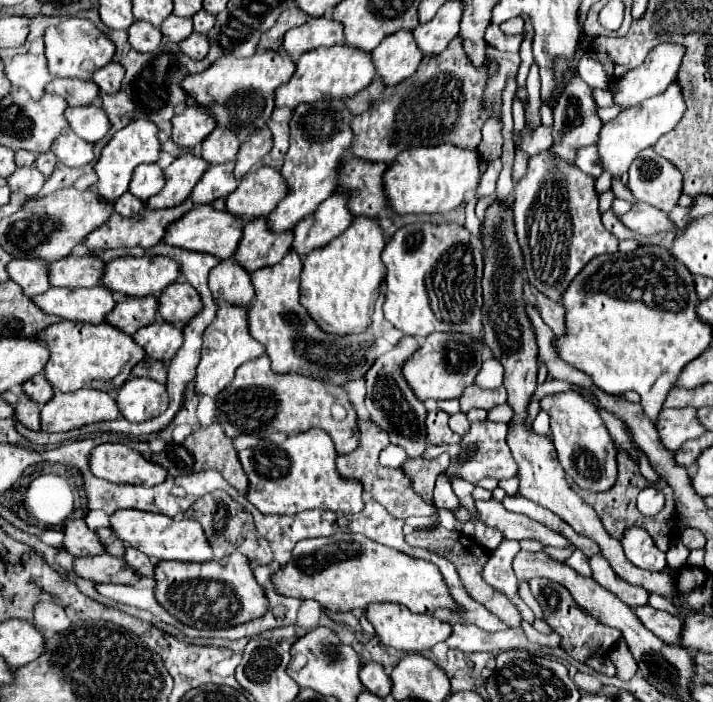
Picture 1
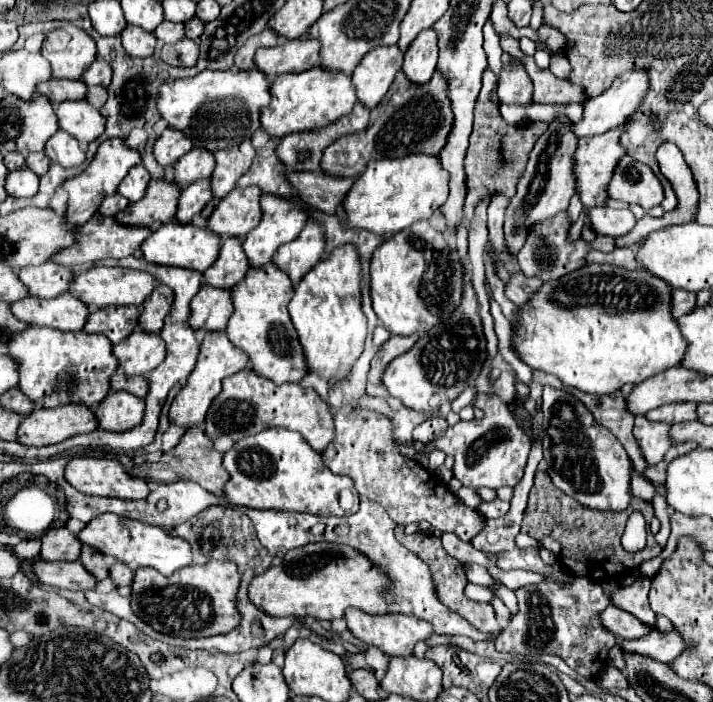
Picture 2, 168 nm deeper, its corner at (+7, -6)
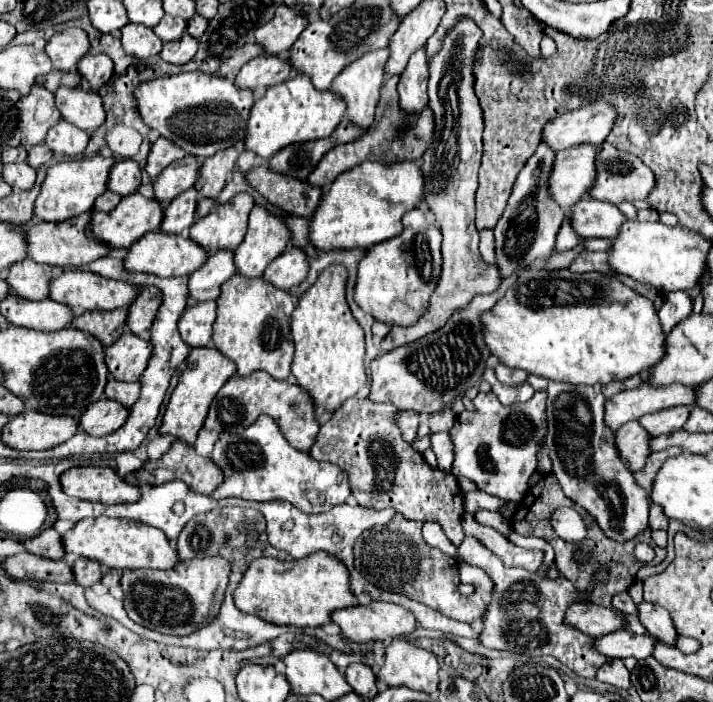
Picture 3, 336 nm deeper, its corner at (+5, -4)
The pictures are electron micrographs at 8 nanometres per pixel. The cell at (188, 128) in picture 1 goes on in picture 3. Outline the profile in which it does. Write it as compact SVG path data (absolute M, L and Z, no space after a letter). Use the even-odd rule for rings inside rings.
M160 137L160 139L156 139L156 143L150 149L146 171L154 179L164 167L168 167L176 159L182 159L184 155L186 155L186 151L182 147L178 147L174 141L168 141L168 139Z

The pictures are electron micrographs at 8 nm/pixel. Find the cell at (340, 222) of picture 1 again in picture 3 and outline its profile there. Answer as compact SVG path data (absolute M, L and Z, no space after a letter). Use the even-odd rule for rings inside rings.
M290 247L268 265L268 269L264 271L264 279L278 289L286 291L290 289L294 301L297 302L296 285L300 285L306 279L308 269L310 265L308 265L308 255L304 255L304 249Z

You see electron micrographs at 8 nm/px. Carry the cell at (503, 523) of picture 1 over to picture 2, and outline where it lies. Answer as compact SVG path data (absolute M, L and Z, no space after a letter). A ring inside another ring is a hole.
M352 409L350 413L336 413L334 423L336 435L320 453L322 461L332 473L350 475L356 481L358 493L378 501L396 523L408 525L428 521L434 529L454 533L462 541L470 541L484 529L486 521L478 511L466 507L446 483L428 473L418 461L412 461L400 453L394 437L394 425L386 415L368 409Z

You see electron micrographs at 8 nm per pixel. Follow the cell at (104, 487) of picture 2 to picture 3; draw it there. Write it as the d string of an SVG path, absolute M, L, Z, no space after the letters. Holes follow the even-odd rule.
M72 467L60 477L64 493L78 499L100 503L134 503L140 499L140 489L126 483L110 467Z

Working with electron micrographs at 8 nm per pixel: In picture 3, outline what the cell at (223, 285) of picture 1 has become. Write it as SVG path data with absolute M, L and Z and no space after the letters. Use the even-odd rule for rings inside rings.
M204 301L186 307L178 321L182 339L190 347L204 347L212 341L212 325L216 321L216 303Z

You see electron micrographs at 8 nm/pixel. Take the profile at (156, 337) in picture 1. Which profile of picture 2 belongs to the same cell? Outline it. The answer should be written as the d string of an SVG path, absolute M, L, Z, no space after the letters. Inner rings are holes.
M136 329L122 343L112 347L118 367L126 375L146 375L162 363L166 357L166 347L160 335L146 335L146 331Z

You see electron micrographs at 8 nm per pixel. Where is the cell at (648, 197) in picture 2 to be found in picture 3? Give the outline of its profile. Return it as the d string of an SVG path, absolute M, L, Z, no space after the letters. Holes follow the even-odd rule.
M604 143L604 149L598 153L596 169L598 169L598 177L596 177L596 185L592 187L590 197L598 199L598 201L608 201L614 205L622 203L622 201L630 201L630 203L632 201L644 201L644 199L648 199L648 195L656 187L656 177L654 177L652 169L648 169L632 153L620 151L608 143Z

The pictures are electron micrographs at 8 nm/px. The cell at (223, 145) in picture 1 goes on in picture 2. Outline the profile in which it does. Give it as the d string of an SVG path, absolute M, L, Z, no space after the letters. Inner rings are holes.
M194 147L182 159L174 163L174 185L180 189L188 187L190 183L198 179L210 177L210 171L214 171L214 155L210 151L204 151L200 147Z

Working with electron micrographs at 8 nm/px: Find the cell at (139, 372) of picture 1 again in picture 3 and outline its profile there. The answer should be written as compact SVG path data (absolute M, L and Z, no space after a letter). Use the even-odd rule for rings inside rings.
M108 379L104 393L108 399L120 401L122 405L132 407L140 397L140 383L124 383L124 381L116 381L116 379Z

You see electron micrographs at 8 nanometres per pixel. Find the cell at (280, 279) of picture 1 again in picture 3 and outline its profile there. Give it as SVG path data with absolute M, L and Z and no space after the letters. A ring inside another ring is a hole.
M236 273L224 283L216 305L218 317L214 323L212 341L216 349L236 363L238 375L266 371L276 379L288 379L294 357L294 341L290 335L290 315L294 311L294 301L290 293L270 285L264 281L264 277L248 279Z

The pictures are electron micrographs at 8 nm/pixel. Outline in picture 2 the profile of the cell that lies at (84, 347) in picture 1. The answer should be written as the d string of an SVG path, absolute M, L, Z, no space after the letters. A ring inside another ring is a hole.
M26 327L10 339L8 355L18 363L18 389L38 407L58 407L80 403L96 407L110 393L110 375L118 369L112 353L112 343L106 335L94 333L64 333L50 327Z

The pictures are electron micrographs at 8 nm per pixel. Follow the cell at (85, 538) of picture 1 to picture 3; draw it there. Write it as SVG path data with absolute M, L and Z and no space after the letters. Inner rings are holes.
M46 529L40 535L24 541L26 549L46 559L64 559L64 543L56 529Z

